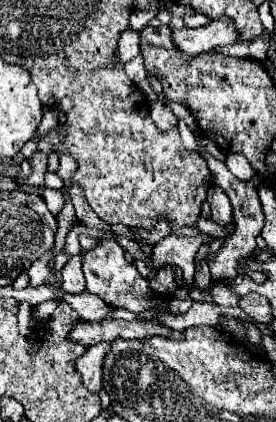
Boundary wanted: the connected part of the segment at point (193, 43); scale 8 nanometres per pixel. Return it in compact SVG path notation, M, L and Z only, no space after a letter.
M217 19L197 29L187 29L187 27L175 29L173 41L187 55L199 55L199 53L209 53L219 47L237 43L237 31L233 29L233 21Z

